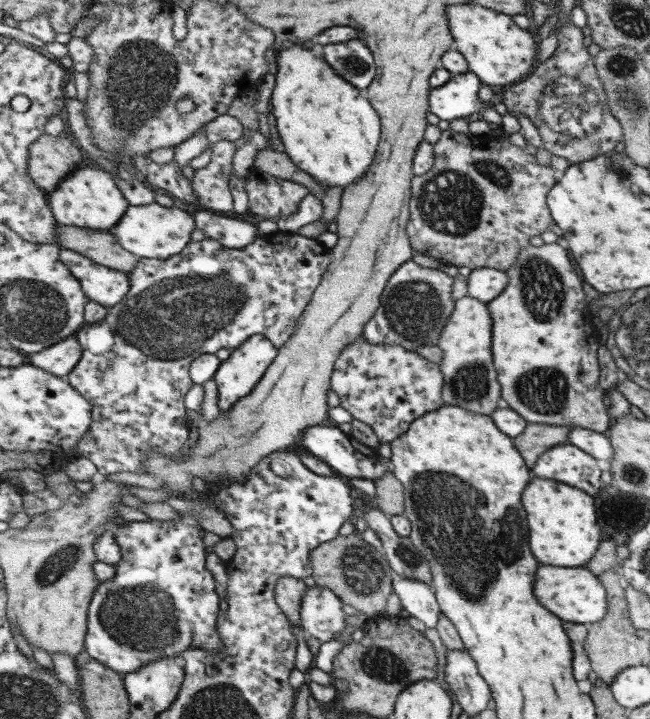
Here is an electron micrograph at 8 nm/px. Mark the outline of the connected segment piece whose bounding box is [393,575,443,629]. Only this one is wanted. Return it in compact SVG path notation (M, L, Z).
M397 575L394 578L393 588L400 599L401 606L409 615L419 618L429 628L437 628L443 612L440 609L438 596L430 583Z

